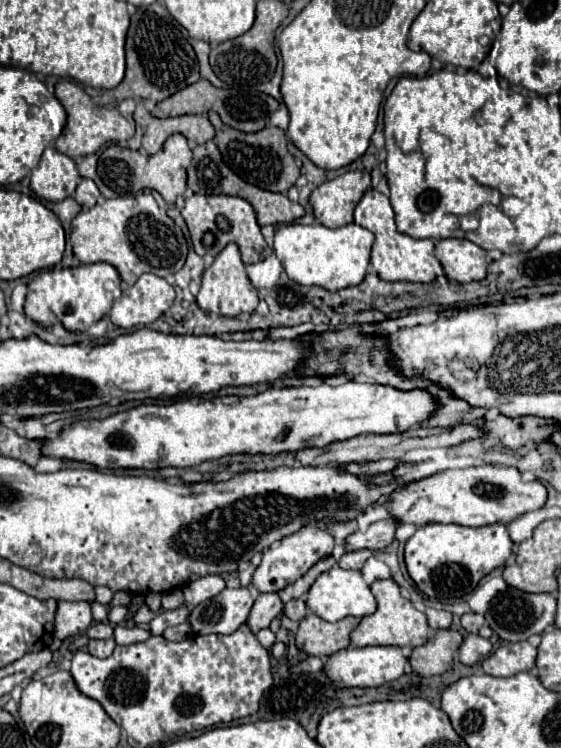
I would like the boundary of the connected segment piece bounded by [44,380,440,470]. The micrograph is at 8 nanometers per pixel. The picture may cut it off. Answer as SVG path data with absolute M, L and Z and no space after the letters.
M346 382L340 386L290 386L278 388L272 386L260 394L238 398L228 404L228 398L190 398L180 400L170 406L138 406L126 412L112 414L104 420L80 420L66 426L56 440L44 442L44 456L50 458L68 458L94 464L100 470L106 468L144 468L156 470L164 466L188 468L198 466L204 460L218 460L228 454L280 454L280 452L298 452L304 448L324 448L332 442L342 442L358 434L394 434L404 432L416 424L422 424L438 410L438 400L422 388L398 390L382 384L362 384Z

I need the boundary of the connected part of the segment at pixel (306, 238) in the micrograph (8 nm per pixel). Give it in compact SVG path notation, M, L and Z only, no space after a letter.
M284 224L274 234L274 254L282 262L288 278L302 286L320 286L328 292L356 286L364 280L372 244L374 234L358 224L346 224L334 230L322 224Z

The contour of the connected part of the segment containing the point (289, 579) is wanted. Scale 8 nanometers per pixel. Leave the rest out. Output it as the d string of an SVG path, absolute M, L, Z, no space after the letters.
M308 524L308 528L302 528L300 532L286 536L284 540L272 544L272 548L268 548L268 552L264 552L262 556L262 564L256 568L252 584L260 590L260 592L278 592L282 588L286 588L288 584L292 584L294 580L298 580L302 574L306 574L320 558L330 556L334 548L334 538L320 530L316 524Z

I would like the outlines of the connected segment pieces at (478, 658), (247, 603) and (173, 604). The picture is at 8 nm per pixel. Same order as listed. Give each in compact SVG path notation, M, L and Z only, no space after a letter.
M468 634L460 646L460 662L462 664L476 664L476 662L482 662L484 656L488 656L492 650L492 644L490 640L478 636L478 634Z
M224 588L218 596L192 606L188 622L196 634L232 634L246 622L252 604L248 588Z
M174 590L174 592L168 592L168 594L162 594L162 606L166 610L174 610L174 608L178 608L182 604L184 604L182 590Z

